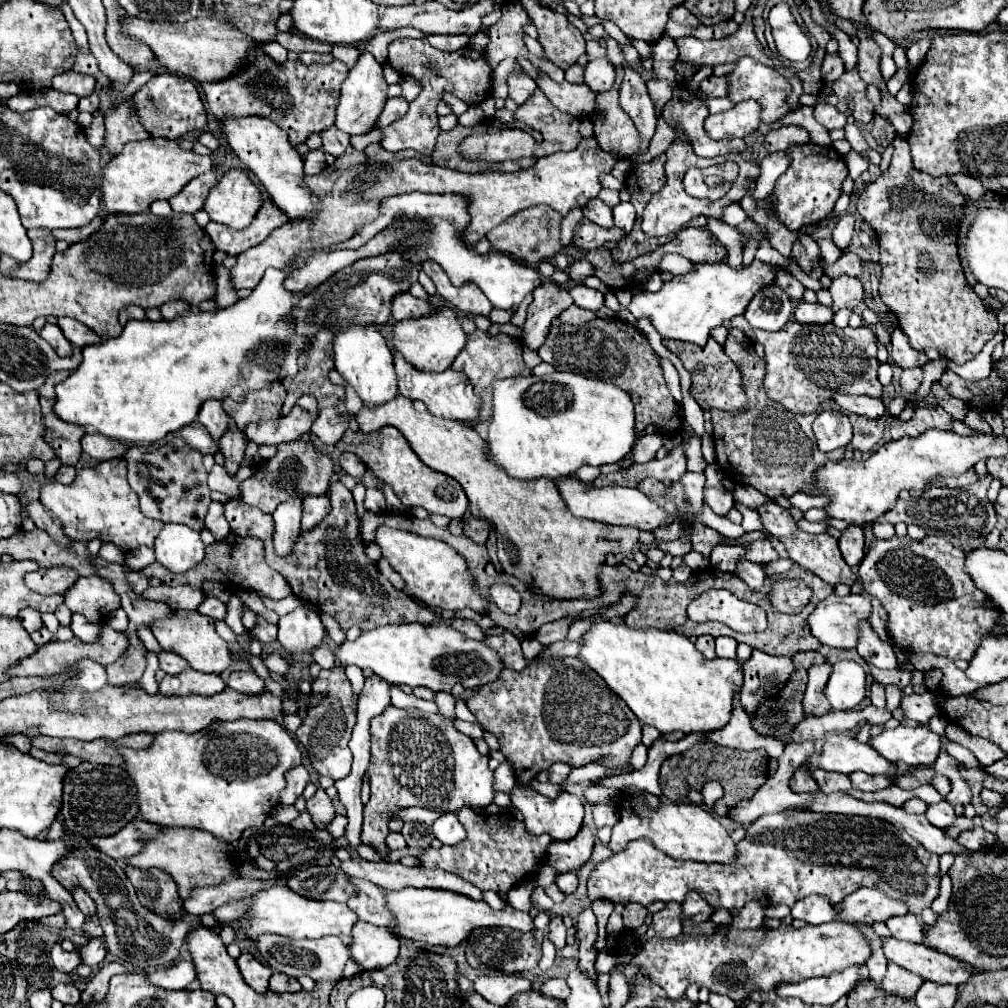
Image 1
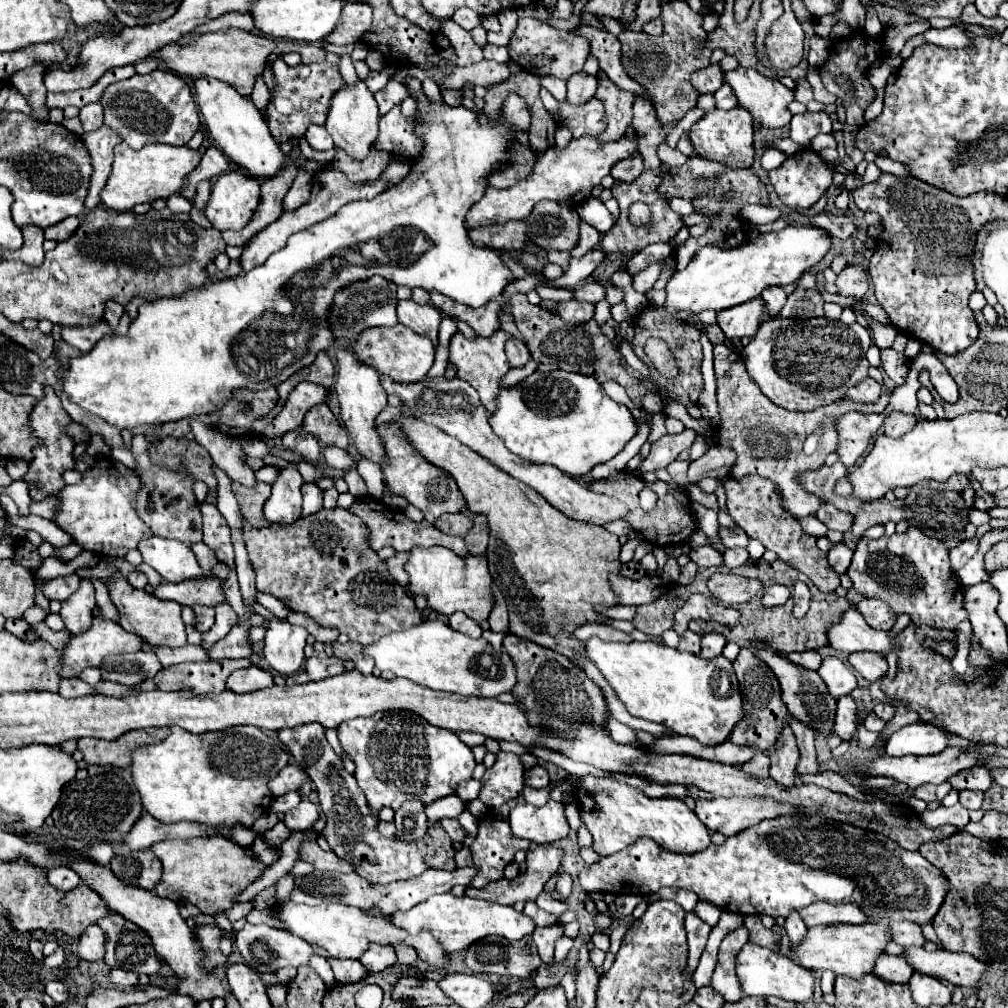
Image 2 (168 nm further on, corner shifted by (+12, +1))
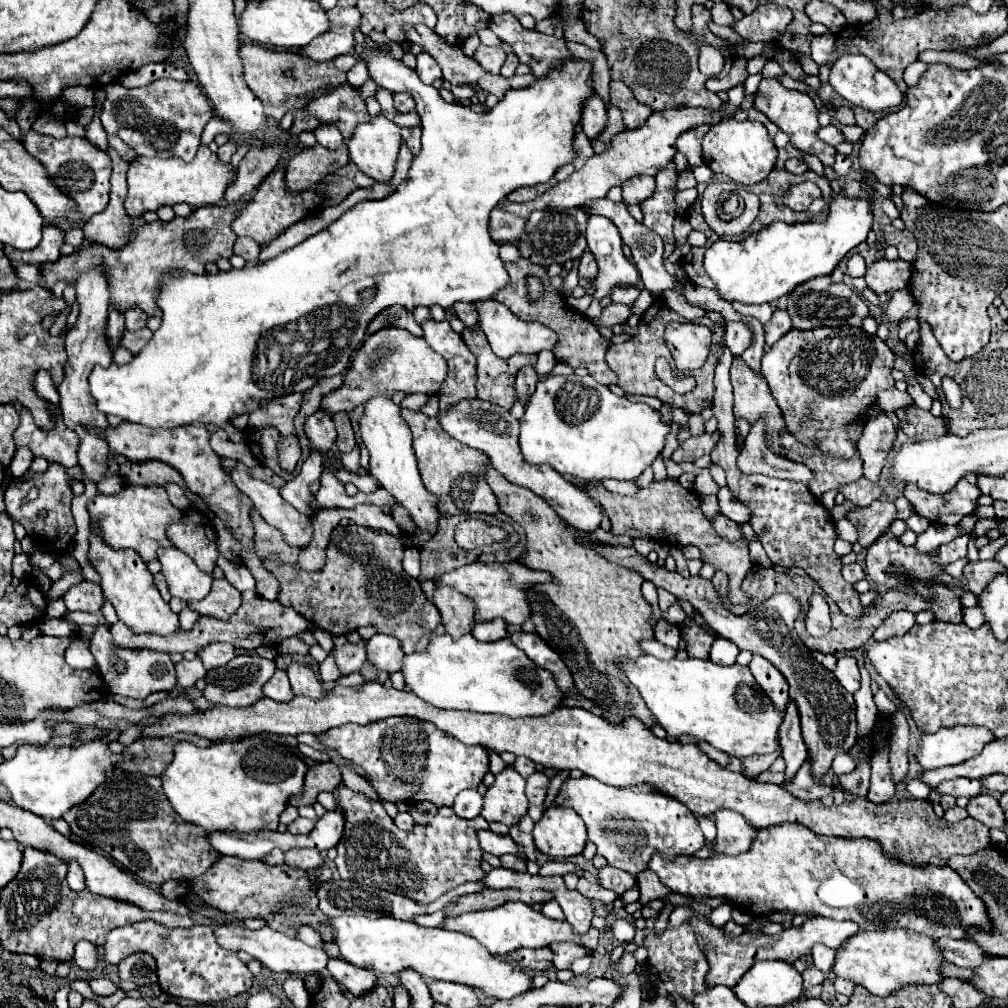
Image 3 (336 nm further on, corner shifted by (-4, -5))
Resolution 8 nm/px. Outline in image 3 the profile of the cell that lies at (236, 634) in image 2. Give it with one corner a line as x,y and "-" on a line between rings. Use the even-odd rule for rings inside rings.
212,643
208,645
204,651
198,653
198,657
202,659
206,669
214,669
214,667
222,667
228,661
232,661
238,655
238,649
228,645
228,643

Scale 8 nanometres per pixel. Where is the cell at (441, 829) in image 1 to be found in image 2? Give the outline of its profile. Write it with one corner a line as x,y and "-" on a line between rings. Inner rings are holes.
442,819
440,823
442,823
444,831
446,831
456,843
462,843
462,841
466,839
466,831
464,831
462,825
458,823
458,819

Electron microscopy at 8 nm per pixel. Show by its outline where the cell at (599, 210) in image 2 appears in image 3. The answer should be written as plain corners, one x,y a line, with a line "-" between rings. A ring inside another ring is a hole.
590,215
588,219
588,231
586,231
586,239
588,239
588,249
594,253
596,261
598,261
598,275
596,275
596,293
592,296
585,295
580,299
567,297
565,299
566,305
581,314
587,310
589,304
594,299
601,300
603,297
608,296
610,289
614,287
624,287
624,285
638,285
640,283
640,273
636,269
636,265
632,261
628,261
622,253
622,239
618,233
618,227
602,215

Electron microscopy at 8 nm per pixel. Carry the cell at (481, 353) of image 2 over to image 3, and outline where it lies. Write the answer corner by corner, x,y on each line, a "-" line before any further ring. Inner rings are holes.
478,327
464,329
462,337
466,337
468,349
478,359
478,381
476,381
478,397
492,401
492,403
504,407
506,411
510,411
512,403
516,399
516,393
514,393
516,373
524,365
534,365
536,355
516,353
508,359
500,359
492,353
492,349
486,341
486,335

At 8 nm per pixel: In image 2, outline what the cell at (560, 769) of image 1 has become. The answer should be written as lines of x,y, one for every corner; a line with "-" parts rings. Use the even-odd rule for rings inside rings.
540,765
530,767
530,769
524,771
524,783
534,787
534,789
542,789
542,787
546,787
550,783
548,771
544,767
540,767

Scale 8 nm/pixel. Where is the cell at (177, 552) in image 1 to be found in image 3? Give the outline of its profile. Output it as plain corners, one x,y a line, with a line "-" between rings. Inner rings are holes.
176,547
158,549
158,561
162,563
162,575
166,577
168,589
174,597
184,601
200,600
206,597
214,577
204,573
192,557

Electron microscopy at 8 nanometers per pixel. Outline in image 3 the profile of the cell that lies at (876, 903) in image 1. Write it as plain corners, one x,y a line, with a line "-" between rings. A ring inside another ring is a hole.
696,915
690,919
692,929
696,931
700,949
706,953
710,971
706,975
706,983
708,987
714,985
726,985
726,987
734,987
736,981
740,981
740,977
758,961
758,959
784,959
788,963
792,963
794,959
798,959
800,955
808,955
812,951
814,943
824,943
832,949
836,949
836,945
842,945
848,937
852,937
858,931
858,925
854,921
828,921
824,917
814,917
814,919
806,919
804,925
800,927
790,927
784,929
780,935
768,937
760,931
746,931
740,937
734,939
726,939
720,929
712,927
708,923
706,917

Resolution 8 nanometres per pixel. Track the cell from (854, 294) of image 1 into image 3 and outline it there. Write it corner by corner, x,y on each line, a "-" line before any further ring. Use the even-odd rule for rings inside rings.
880,259
868,267
864,279
866,279
868,289
872,289
876,295
882,295
888,291
892,293
898,289
906,289
908,279
910,279
910,269
912,265
908,261

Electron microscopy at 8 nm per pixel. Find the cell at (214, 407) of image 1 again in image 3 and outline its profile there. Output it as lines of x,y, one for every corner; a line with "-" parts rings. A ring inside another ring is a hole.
236,463
236,467
230,473
232,481
236,483
236,487
248,495
254,503
254,507
260,511
260,515
274,525
276,529
280,529
284,533
284,539
290,545
296,547
304,547
308,545
310,537
312,537
312,527
310,527
310,517
302,515
300,511
296,511
292,505
288,505
276,487
272,487
270,483
264,483
262,479
256,479
250,475
250,467
246,467
244,463

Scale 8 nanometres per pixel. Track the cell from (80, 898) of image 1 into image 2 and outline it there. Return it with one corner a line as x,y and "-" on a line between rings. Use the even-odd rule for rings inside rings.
52,867
52,871
48,871
48,881
60,891
70,891
80,883
80,877
68,867

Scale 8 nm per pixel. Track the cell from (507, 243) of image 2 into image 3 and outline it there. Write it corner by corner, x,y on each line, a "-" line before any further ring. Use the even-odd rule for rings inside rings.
496,207
490,213
488,231
490,231
490,237
498,245
502,245
502,243
516,243
518,237
524,233
524,225
526,225
526,221
522,217
504,213
500,207

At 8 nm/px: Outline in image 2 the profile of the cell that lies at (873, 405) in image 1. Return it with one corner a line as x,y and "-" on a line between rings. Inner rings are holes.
868,377
862,383
858,383
856,387
848,389
848,395
846,397
854,399
854,401
862,401
862,403
866,403
866,401
872,401
874,403
874,401
878,401
880,391
882,391
882,387
874,379

